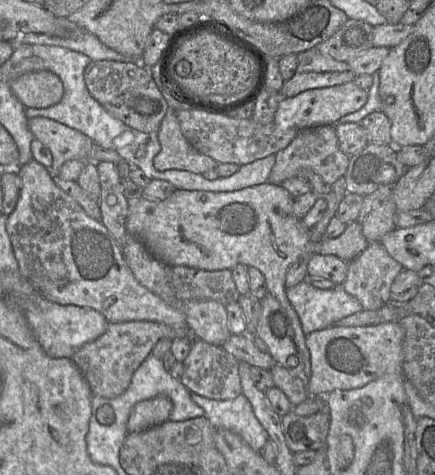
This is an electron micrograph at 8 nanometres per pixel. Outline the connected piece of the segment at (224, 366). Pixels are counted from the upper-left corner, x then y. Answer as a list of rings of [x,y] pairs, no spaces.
[[[192,338],[192,347],[183,361],[183,365],[184,372],[181,381],[190,392],[215,400],[233,399],[242,393],[239,374],[240,361],[223,349],[222,346]]]

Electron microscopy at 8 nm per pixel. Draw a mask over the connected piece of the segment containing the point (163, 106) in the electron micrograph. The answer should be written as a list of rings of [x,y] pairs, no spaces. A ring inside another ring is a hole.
[[[92,61],[85,68],[84,81],[89,93],[112,116],[138,131],[158,133],[169,106],[149,68],[140,62]]]

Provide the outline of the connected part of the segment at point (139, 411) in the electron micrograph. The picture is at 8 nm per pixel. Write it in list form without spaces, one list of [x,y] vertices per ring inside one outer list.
[[[166,395],[136,403],[127,421],[128,433],[141,432],[169,420],[173,403]]]

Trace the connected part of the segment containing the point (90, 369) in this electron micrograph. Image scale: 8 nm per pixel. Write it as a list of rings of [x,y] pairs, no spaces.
[[[152,321],[109,323],[106,331],[94,341],[84,344],[72,356],[73,363],[83,374],[92,395],[104,398],[120,396],[130,385],[132,376],[161,338],[189,338],[185,332]]]

